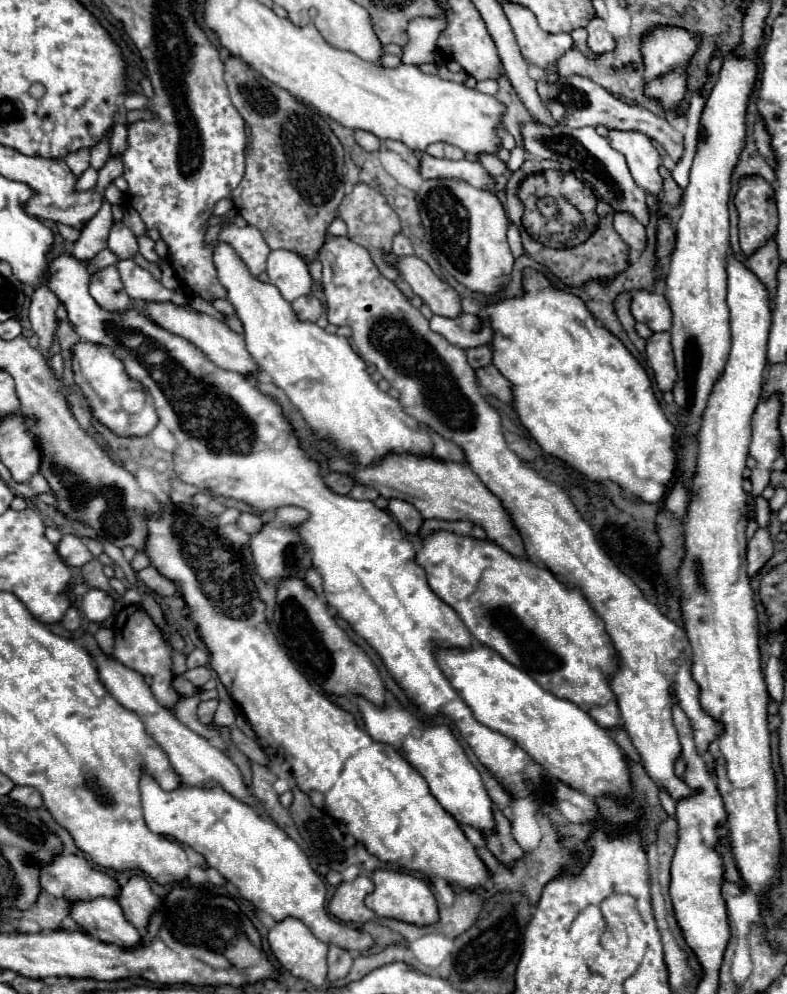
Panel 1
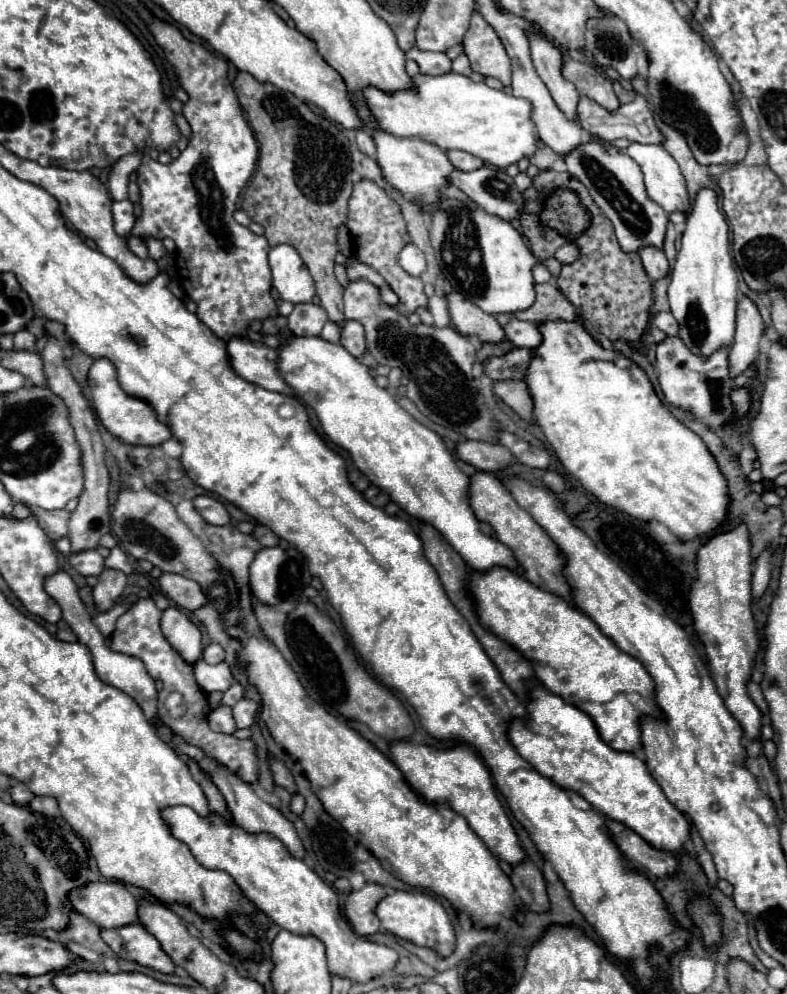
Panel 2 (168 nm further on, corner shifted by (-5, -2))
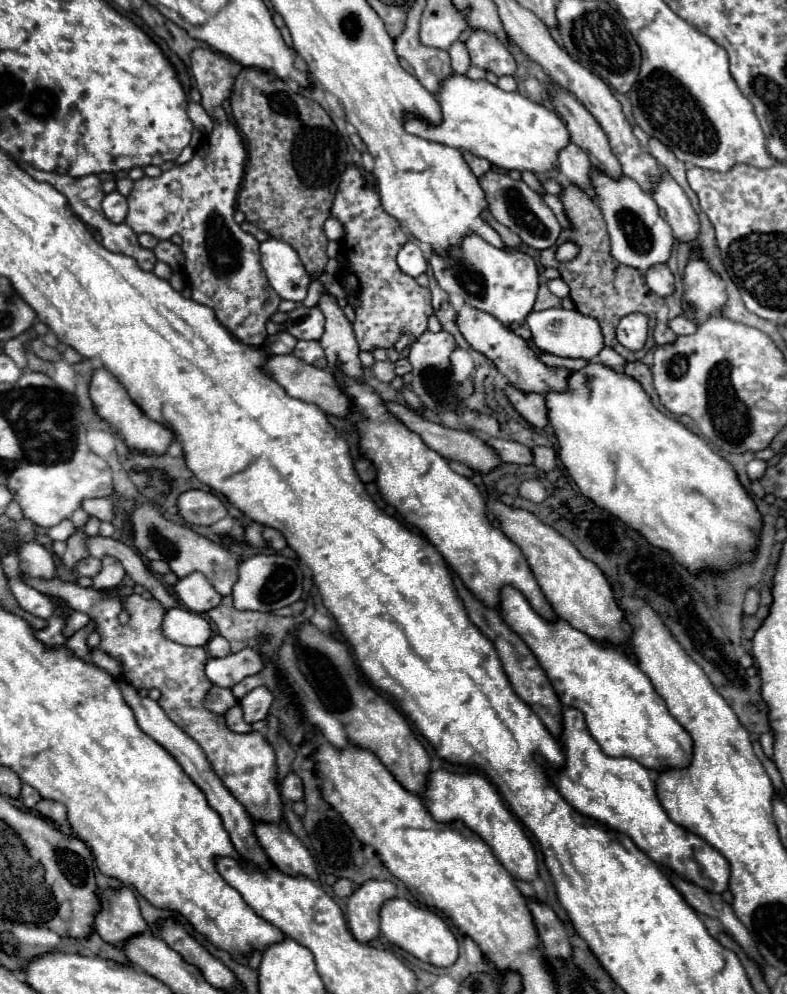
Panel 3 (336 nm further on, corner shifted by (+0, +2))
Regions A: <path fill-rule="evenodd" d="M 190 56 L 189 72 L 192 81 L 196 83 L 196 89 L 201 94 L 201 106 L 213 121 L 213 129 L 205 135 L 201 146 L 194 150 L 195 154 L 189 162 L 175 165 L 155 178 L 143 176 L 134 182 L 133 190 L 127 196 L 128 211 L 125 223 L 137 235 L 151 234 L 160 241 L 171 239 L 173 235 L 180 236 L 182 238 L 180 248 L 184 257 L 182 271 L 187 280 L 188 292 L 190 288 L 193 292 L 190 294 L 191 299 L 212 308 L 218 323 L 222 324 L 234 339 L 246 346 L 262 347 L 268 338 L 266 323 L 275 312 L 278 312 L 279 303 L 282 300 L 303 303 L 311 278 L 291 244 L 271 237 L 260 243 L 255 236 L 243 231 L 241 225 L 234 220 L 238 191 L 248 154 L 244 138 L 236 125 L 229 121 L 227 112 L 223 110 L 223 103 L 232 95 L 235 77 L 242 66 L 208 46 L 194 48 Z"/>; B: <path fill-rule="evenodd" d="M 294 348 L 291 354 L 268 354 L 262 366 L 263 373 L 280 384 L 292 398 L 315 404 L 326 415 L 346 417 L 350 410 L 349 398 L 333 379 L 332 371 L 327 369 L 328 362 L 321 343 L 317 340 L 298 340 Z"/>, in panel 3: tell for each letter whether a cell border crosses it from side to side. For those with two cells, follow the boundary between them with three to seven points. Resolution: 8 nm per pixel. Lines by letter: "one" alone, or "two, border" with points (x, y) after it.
A: two, border (260, 243), (260, 264), (269, 285), (282, 299)
B: two, border (292, 353), (308, 363), (326, 369)

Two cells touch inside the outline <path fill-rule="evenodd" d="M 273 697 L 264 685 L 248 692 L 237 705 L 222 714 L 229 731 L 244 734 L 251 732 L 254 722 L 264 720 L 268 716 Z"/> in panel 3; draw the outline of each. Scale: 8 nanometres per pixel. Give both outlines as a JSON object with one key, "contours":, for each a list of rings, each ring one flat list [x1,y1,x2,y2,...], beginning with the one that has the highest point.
{"contours":[[[264,685,254,688,246,696,243,696,239,703,245,723,253,724,259,720,264,720,272,706,273,697]],[[240,703,229,708,229,710,225,711,222,715,225,720,225,725,227,725,229,731,244,734,252,731,252,724,245,723,245,720,243,720]]]}

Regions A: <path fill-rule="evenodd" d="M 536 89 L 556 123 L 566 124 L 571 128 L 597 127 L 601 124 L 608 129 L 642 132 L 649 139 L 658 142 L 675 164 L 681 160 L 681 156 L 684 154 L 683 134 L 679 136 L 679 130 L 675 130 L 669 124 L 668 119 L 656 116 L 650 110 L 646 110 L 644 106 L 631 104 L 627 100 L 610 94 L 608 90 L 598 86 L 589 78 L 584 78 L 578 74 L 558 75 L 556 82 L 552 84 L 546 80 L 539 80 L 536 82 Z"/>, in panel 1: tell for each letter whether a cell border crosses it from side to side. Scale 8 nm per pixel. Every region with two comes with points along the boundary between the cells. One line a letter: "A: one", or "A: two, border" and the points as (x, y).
A: one

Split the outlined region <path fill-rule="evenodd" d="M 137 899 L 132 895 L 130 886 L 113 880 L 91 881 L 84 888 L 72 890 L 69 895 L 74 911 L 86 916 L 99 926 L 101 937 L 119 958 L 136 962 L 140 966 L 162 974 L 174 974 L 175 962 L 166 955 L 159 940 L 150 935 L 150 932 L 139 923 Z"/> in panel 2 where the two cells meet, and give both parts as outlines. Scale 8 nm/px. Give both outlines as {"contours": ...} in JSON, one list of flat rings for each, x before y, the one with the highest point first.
{"contours":[[[113,880,91,881,69,895,74,911,92,920,100,929,139,923,137,899,130,886]],[[140,923,114,929,102,928,100,935,119,958,162,974,174,974,175,962,166,955,159,940]]]}

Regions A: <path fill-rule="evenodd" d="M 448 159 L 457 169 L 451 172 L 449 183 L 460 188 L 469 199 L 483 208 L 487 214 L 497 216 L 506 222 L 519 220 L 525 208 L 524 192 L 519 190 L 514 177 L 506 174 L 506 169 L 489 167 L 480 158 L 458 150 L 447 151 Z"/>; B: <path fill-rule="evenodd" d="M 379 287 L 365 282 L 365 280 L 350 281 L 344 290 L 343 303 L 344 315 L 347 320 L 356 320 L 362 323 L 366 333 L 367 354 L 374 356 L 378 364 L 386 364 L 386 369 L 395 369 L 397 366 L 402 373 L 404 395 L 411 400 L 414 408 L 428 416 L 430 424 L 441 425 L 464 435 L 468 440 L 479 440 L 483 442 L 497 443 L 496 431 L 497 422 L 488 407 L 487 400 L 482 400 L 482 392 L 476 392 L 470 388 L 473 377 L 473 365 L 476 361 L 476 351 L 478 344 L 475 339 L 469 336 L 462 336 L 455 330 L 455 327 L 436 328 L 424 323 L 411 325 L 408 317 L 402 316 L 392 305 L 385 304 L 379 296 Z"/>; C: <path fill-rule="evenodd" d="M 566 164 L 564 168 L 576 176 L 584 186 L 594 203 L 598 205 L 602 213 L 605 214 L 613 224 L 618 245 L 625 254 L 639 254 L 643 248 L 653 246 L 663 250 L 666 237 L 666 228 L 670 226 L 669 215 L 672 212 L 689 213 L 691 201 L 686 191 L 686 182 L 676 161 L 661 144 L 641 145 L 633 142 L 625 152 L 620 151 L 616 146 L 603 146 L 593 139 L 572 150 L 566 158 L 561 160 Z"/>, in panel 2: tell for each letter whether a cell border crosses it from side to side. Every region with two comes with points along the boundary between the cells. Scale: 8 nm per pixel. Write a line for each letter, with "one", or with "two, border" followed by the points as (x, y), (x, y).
A: two, border (486, 164), (470, 171), (457, 169)
B: one
C: two, border (624, 152), (641, 171), (647, 195), (668, 215)

